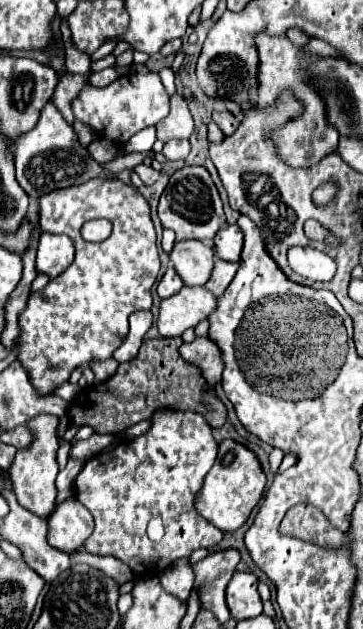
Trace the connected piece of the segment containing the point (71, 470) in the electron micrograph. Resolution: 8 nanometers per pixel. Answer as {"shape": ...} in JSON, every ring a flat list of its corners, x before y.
{"shape":[[69,459,67,461,67,467,57,475,57,501,63,501,67,499,69,495,73,495,73,485,75,485,75,477,79,475,83,463,81,461,75,461,75,459]]}

